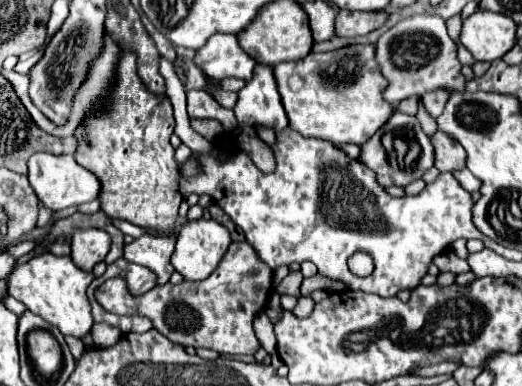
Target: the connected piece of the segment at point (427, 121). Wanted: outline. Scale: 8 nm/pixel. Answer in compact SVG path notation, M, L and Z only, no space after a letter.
M420 100L420 108L418 108L418 114L416 114L416 118L420 120L420 124L422 124L422 130L424 130L428 136L432 136L432 134L438 130L438 124L436 124L436 120L434 120L432 116L428 116L428 112L426 112L424 104L422 104L422 100Z

